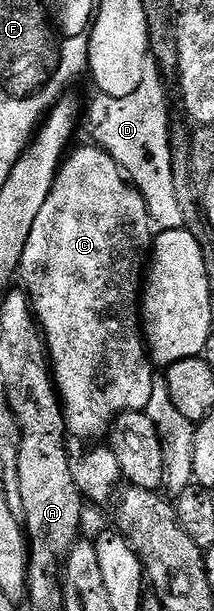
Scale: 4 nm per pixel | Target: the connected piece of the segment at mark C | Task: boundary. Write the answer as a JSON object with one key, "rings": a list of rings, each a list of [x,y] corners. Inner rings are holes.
{"rings":[[[95,145],[87,146],[78,148],[76,152],[73,150],[60,164],[56,180],[50,189],[50,197],[46,197],[46,205],[42,205],[42,209],[34,221],[34,229],[30,229],[30,237],[26,237],[26,249],[22,249],[18,279],[19,282],[20,279],[24,282],[21,283],[23,290],[28,292],[28,298],[32,300],[32,310],[36,312],[36,321],[44,337],[54,386],[64,410],[64,426],[67,434],[73,440],[76,438],[100,441],[103,440],[100,439],[103,435],[105,438],[111,432],[117,417],[124,415],[127,411],[144,411],[152,396],[154,364],[148,354],[142,334],[140,308],[142,306],[142,276],[145,274],[146,264],[150,259],[154,242],[154,228],[146,209],[146,201],[140,196],[140,190],[132,186],[124,172],[120,170],[119,165],[103,149]]]}

